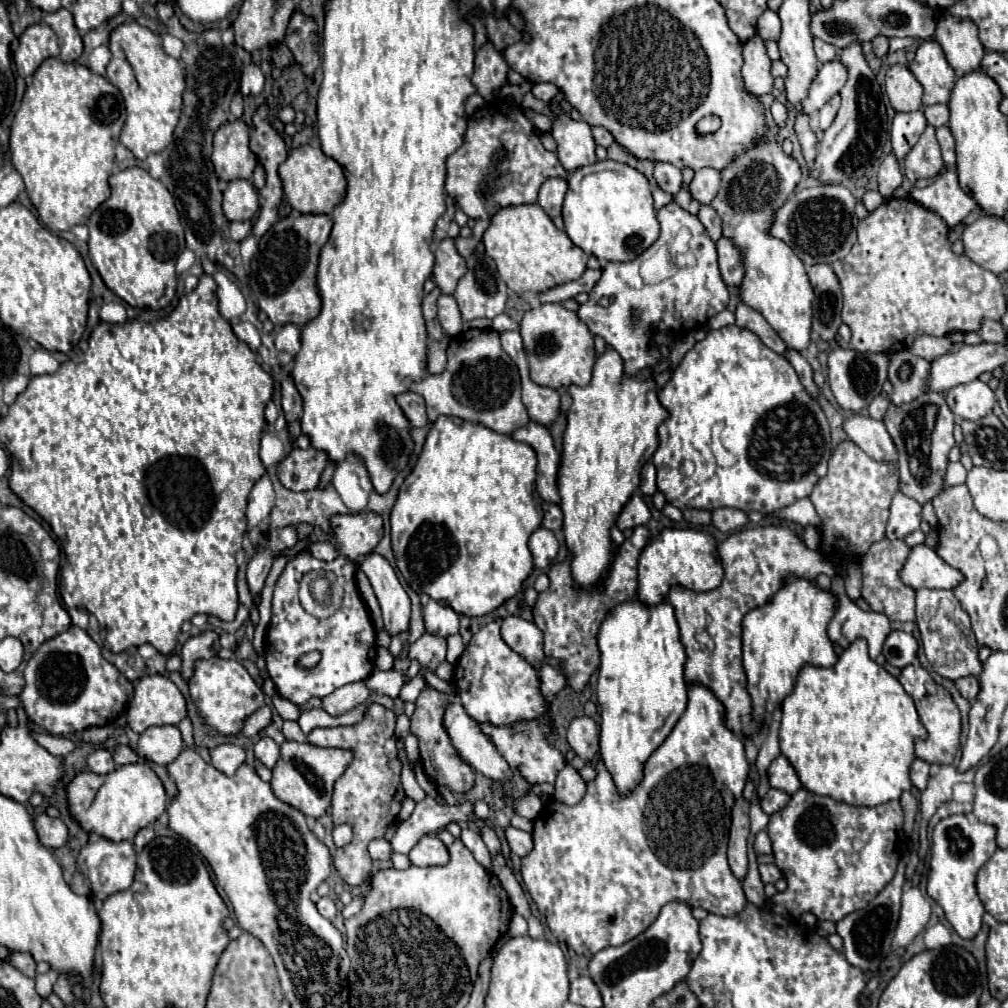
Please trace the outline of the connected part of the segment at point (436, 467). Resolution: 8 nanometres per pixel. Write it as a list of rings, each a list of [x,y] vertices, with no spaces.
[[[439,415],[437,421],[431,425],[423,451],[413,467],[413,471],[407,475],[405,483],[399,489],[395,507],[391,511],[391,545],[393,545],[393,553],[395,553],[395,563],[401,571],[401,575],[405,577],[407,585],[419,593],[419,595],[429,595],[431,599],[439,601],[439,603],[447,603],[449,607],[455,609],[455,613],[459,615],[469,615],[469,617],[481,617],[487,615],[491,611],[495,611],[499,605],[503,605],[507,599],[511,599],[523,585],[523,581],[527,579],[527,575],[533,569],[533,557],[531,551],[527,547],[529,535],[541,525],[543,521],[543,511],[537,507],[535,503],[535,477],[537,477],[537,457],[531,445],[527,443],[519,443],[509,435],[501,435],[495,433],[479,423],[471,423],[471,421],[463,421],[463,419],[453,419],[447,415]]]

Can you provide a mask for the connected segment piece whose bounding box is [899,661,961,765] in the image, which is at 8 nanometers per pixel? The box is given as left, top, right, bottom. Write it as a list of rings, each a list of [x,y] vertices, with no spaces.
[[[917,661],[911,663],[911,667],[905,667],[901,671],[899,681],[905,687],[905,691],[915,699],[915,707],[917,707],[917,713],[921,717],[921,723],[923,723],[923,727],[929,733],[929,737],[925,741],[917,741],[915,743],[917,757],[927,761],[927,763],[939,763],[939,765],[953,763],[953,759],[957,755],[957,749],[959,749],[961,715],[959,715],[959,707],[955,705],[951,693],[945,687],[937,685],[933,681],[933,677]]]

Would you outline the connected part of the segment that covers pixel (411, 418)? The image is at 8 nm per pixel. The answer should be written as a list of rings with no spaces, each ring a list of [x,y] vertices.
[[[407,391],[407,393],[397,395],[397,403],[403,409],[411,427],[423,427],[423,425],[429,423],[427,421],[427,407],[425,407],[421,395],[415,395],[415,393]]]

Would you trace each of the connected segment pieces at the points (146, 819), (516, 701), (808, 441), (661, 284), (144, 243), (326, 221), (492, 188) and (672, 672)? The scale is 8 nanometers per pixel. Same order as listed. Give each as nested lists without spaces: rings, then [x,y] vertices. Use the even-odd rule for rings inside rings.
[[[131,763],[115,769],[107,775],[95,775],[91,771],[77,773],[67,787],[71,815],[89,833],[99,833],[115,841],[133,841],[139,829],[155,823],[167,807],[163,781],[145,763]]]
[[[501,619],[483,625],[463,651],[455,665],[453,683],[459,689],[459,699],[473,719],[481,719],[491,725],[515,725],[529,719],[539,719],[547,713],[547,699],[541,693],[541,681],[537,667],[525,657],[517,655],[499,633]]]
[[[725,325],[721,329],[709,331],[707,337],[703,341],[697,341],[693,345],[693,349],[689,349],[687,355],[681,359],[681,363],[675,369],[669,383],[661,389],[659,401],[669,411],[669,419],[659,427],[661,443],[653,455],[653,463],[657,469],[657,489],[665,495],[667,503],[671,503],[679,509],[713,511],[715,507],[733,507],[733,509],[741,509],[745,513],[759,511],[765,515],[765,513],[771,513],[779,507],[785,507],[787,503],[793,503],[795,499],[809,497],[811,487],[815,487],[815,483],[827,473],[827,461],[831,457],[831,435],[829,435],[829,423],[827,423],[823,409],[819,407],[817,399],[813,399],[809,393],[805,393],[805,387],[801,385],[799,377],[795,375],[795,369],[787,363],[787,359],[783,359],[781,355],[777,355],[769,347],[765,347],[763,341],[749,329]],[[713,431],[721,432],[721,434],[719,437],[713,437]]]
[[[675,201],[657,211],[661,223],[659,239],[637,259],[627,263],[607,263],[599,283],[589,293],[589,301],[579,307],[577,315],[587,323],[593,335],[601,335],[625,361],[625,373],[633,375],[639,369],[655,367],[661,361],[653,345],[653,331],[681,331],[699,319],[699,325],[721,313],[729,303],[729,289],[719,273],[715,241],[707,235],[701,221]],[[657,249],[667,249],[671,271],[667,277],[649,279],[641,275],[645,259],[653,257]]]
[[[131,167],[117,175],[111,175],[109,185],[111,185],[111,197],[91,215],[87,223],[91,231],[89,235],[91,263],[103,277],[105,285],[125,303],[129,303],[135,309],[159,311],[167,307],[175,295],[175,287],[177,287],[175,261],[179,253],[185,249],[185,235],[179,221],[179,213],[175,209],[175,201],[159,179],[153,179],[145,169],[139,167]]]
[[[295,215],[295,217],[285,217],[277,221],[259,241],[259,251],[251,261],[251,273],[249,273],[249,287],[251,293],[257,299],[257,305],[261,311],[267,313],[267,317],[273,321],[273,325],[285,325],[285,323],[295,323],[295,325],[305,325],[311,321],[315,315],[321,311],[321,297],[317,289],[317,261],[319,261],[319,251],[327,243],[329,233],[331,233],[333,219],[329,215]]]
[[[497,99],[469,117],[463,145],[447,157],[445,191],[457,199],[465,215],[489,221],[503,207],[537,203],[543,181],[565,175],[567,171],[559,163],[557,153],[541,145],[539,131],[525,117],[523,109],[507,99]]]
[[[637,597],[633,601],[613,605],[599,627],[597,647],[601,651],[597,683],[597,701],[601,711],[599,753],[605,761],[605,767],[611,771],[615,785],[623,795],[627,795],[631,787],[635,787],[635,783],[643,779],[643,763],[665,741],[687,707],[687,683],[683,679],[685,651],[679,639],[673,605],[669,601],[661,601],[649,607]]]

